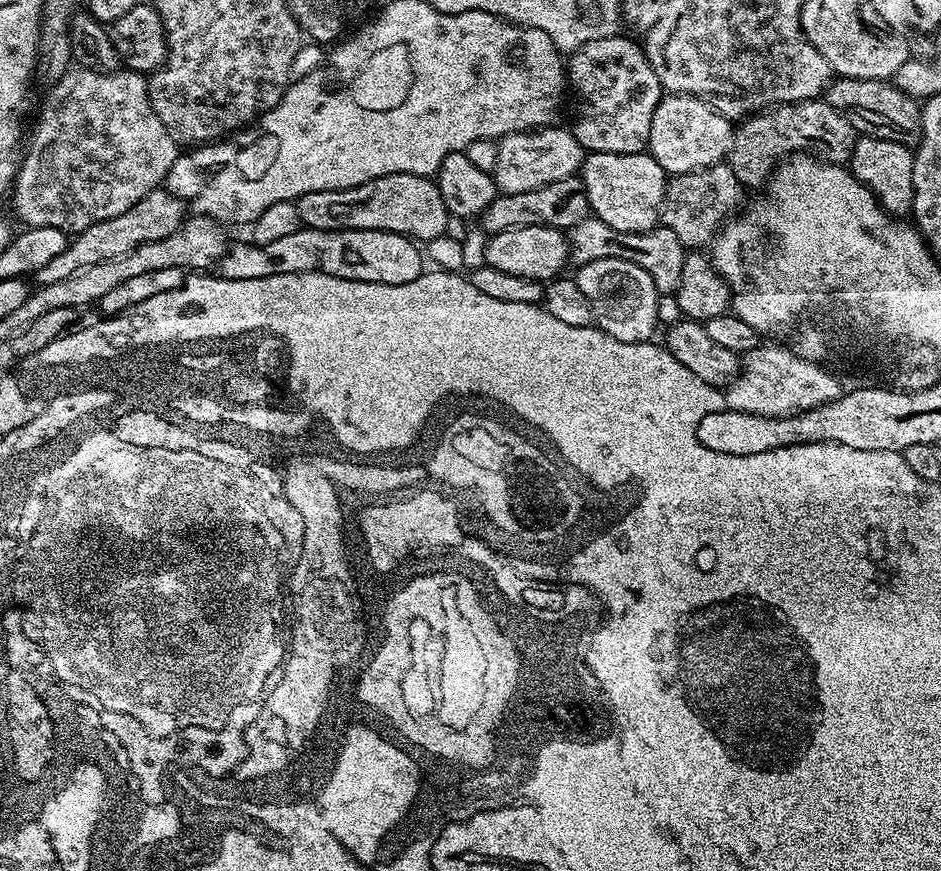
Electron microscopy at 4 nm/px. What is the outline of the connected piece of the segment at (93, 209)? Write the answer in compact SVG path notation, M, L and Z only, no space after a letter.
M83 66L84 68L69 67L62 79L55 81L40 108L40 117L36 120L36 129L32 132L32 141L28 144L28 153L23 153L16 170L16 183L14 185L14 197L16 196L16 216L21 220L21 225L30 228L53 228L69 234L75 234L94 226L94 222L106 222L106 218L118 218L118 214L126 214L134 202L142 202L146 194L150 194L155 188L161 187L168 179L170 166L174 166L178 155L178 145L174 138L162 126L162 118L154 112L154 106L148 97L148 82L141 73L135 70L101 70L95 66Z

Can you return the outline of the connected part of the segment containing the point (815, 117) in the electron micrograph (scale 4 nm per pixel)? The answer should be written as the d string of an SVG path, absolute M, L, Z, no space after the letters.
M827 99L803 100L797 104L777 104L741 121L732 138L726 163L734 170L745 189L767 185L771 175L785 158L805 150L829 148L833 157L851 153L858 139L857 130Z

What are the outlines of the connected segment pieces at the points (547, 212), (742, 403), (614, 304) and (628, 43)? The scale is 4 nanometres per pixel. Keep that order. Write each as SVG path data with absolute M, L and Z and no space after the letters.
M575 174L562 181L550 182L538 189L497 195L493 203L482 213L484 220L482 228L488 234L526 226L546 226L567 230L578 226L578 222L589 219L589 216L586 186L580 181L579 175Z
M761 342L754 350L743 353L739 374L723 389L724 407L763 416L797 416L800 412L809 412L826 402L834 402L842 394L842 387L840 388L839 382L836 381L835 374L827 372L824 367L820 362L801 360L783 343Z
M598 258L598 262L586 262L575 269L574 279L578 290L586 294L586 302L590 302L592 319L595 327L606 334L618 338L618 342L643 344L651 341L660 324L658 316L658 300L660 293L654 286L654 278L642 270L642 266L634 266L634 262L626 262L622 258Z
M617 34L588 42L571 53L566 60L566 80L571 95L572 92L576 95L576 121L570 124L570 131L585 153L634 154L648 147L650 122L654 122L654 110L660 101L662 89L658 74L654 74L643 47L624 35Z

